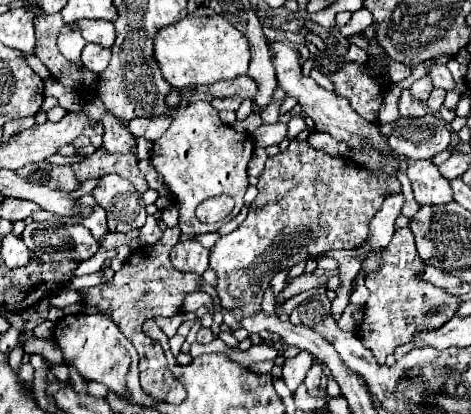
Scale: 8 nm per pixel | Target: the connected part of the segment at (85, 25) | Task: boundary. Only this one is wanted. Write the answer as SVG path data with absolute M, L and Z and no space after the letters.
M78 20L74 22L86 42L94 42L110 48L114 44L114 26L106 20Z

